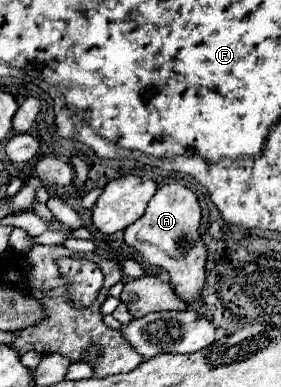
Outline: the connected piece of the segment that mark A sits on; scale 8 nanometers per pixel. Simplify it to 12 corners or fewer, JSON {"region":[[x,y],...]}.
{"region":[[156,190],[124,242],[200,304],[206,248],[196,194]]}

